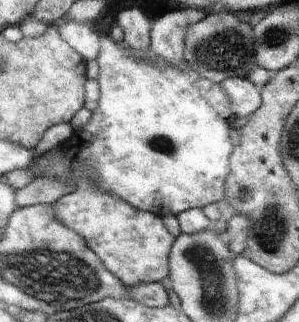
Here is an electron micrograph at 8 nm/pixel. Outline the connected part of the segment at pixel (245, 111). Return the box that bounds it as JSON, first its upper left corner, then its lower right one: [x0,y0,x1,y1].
[220,77,262,118]

